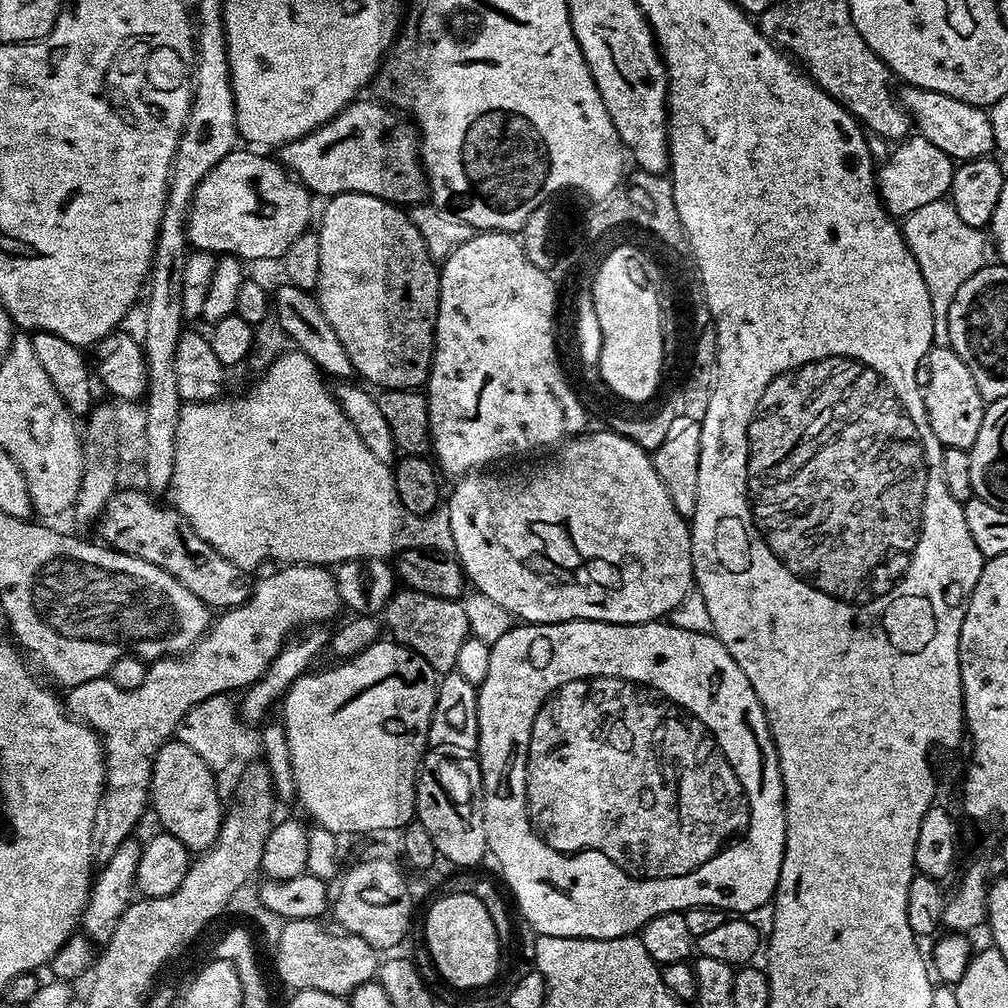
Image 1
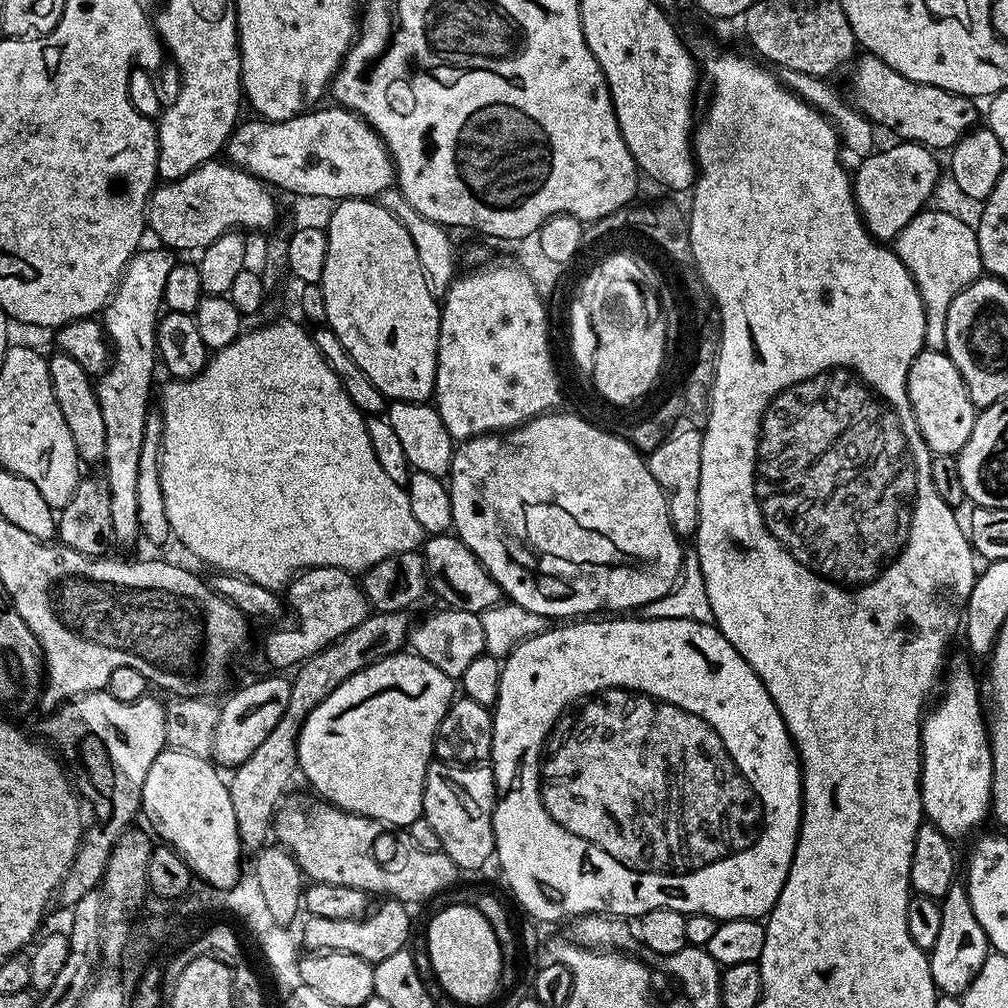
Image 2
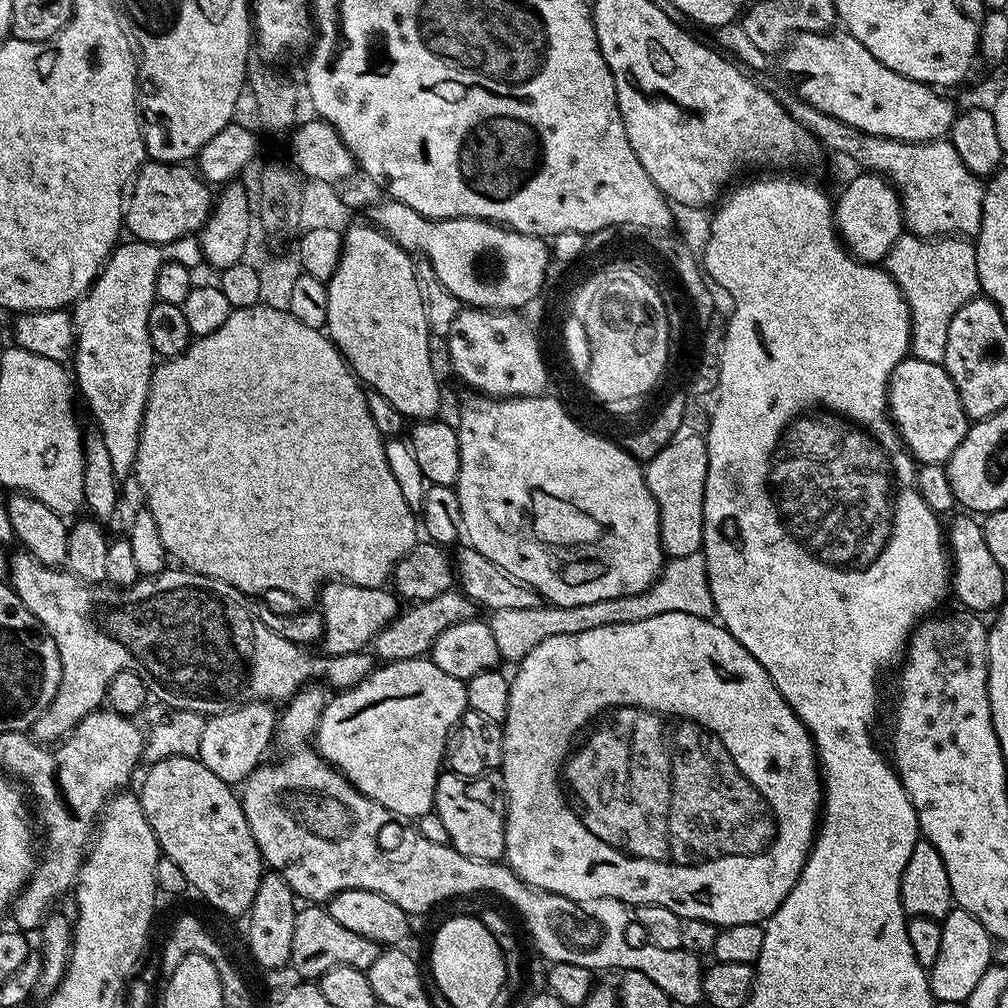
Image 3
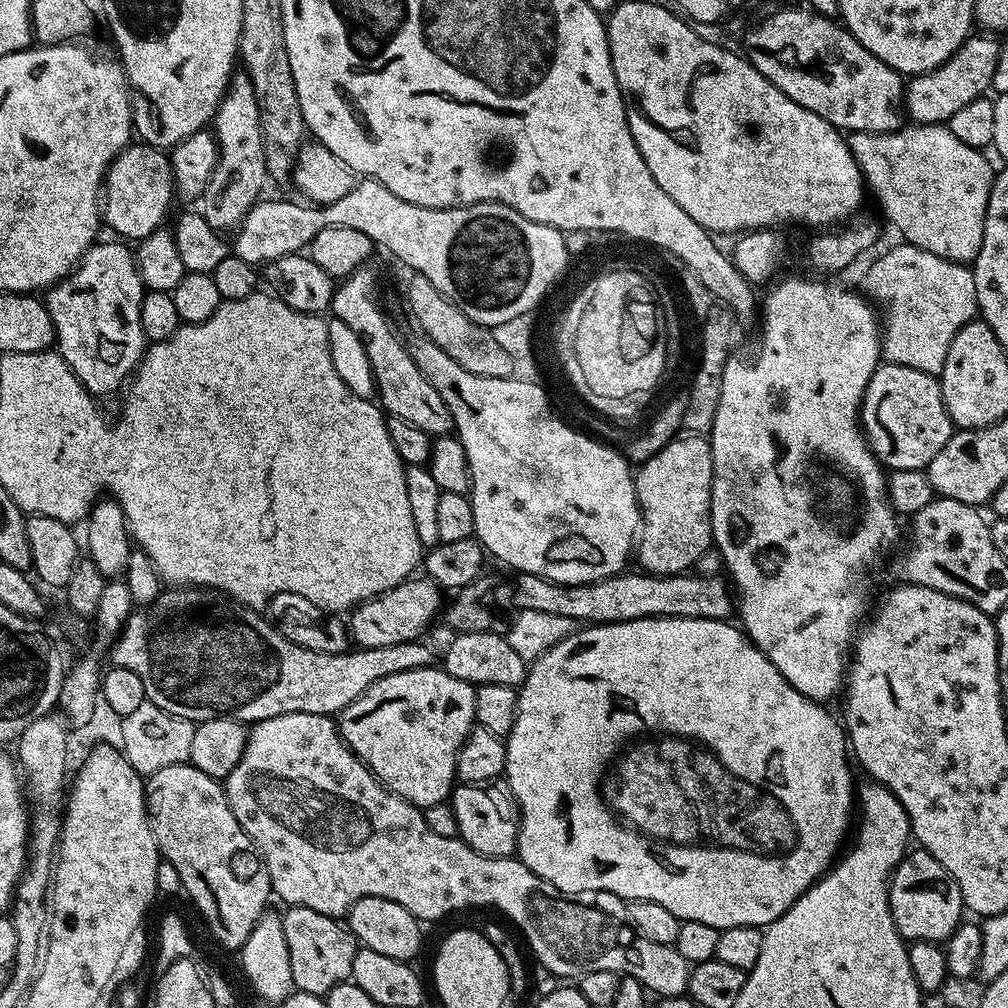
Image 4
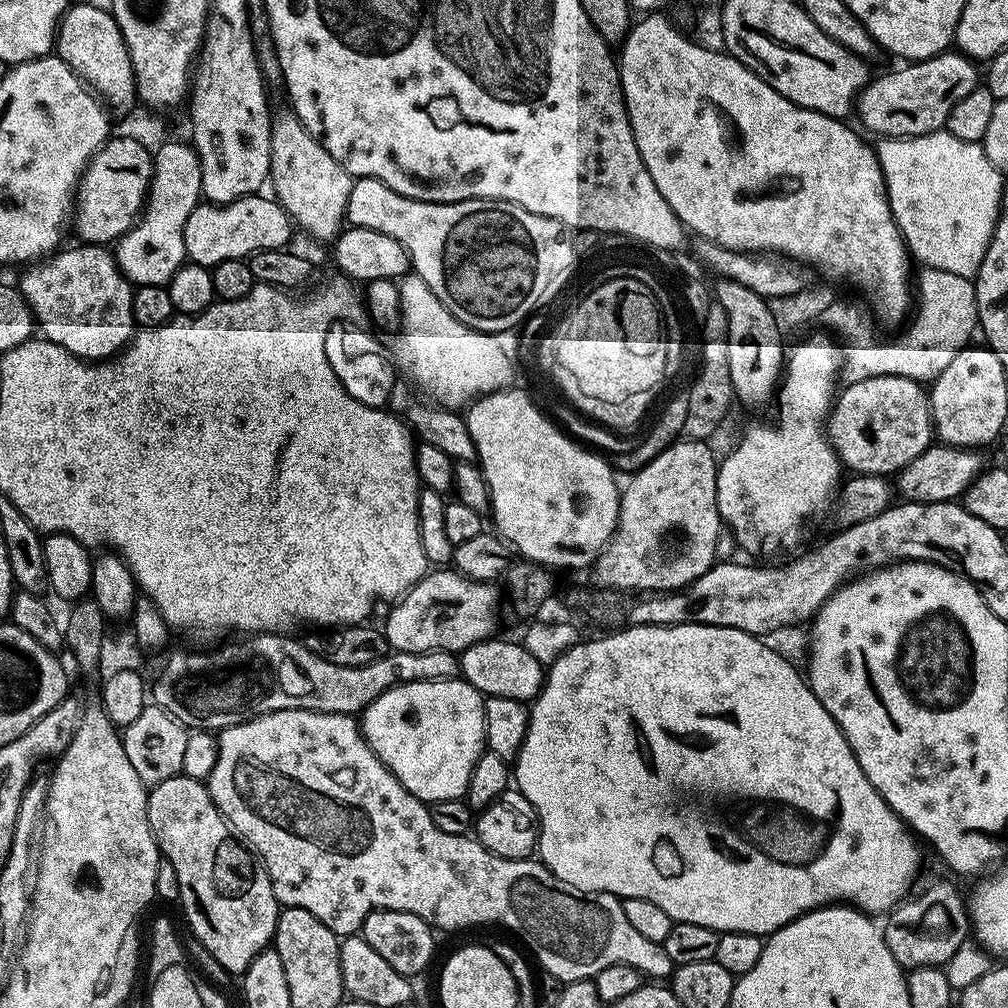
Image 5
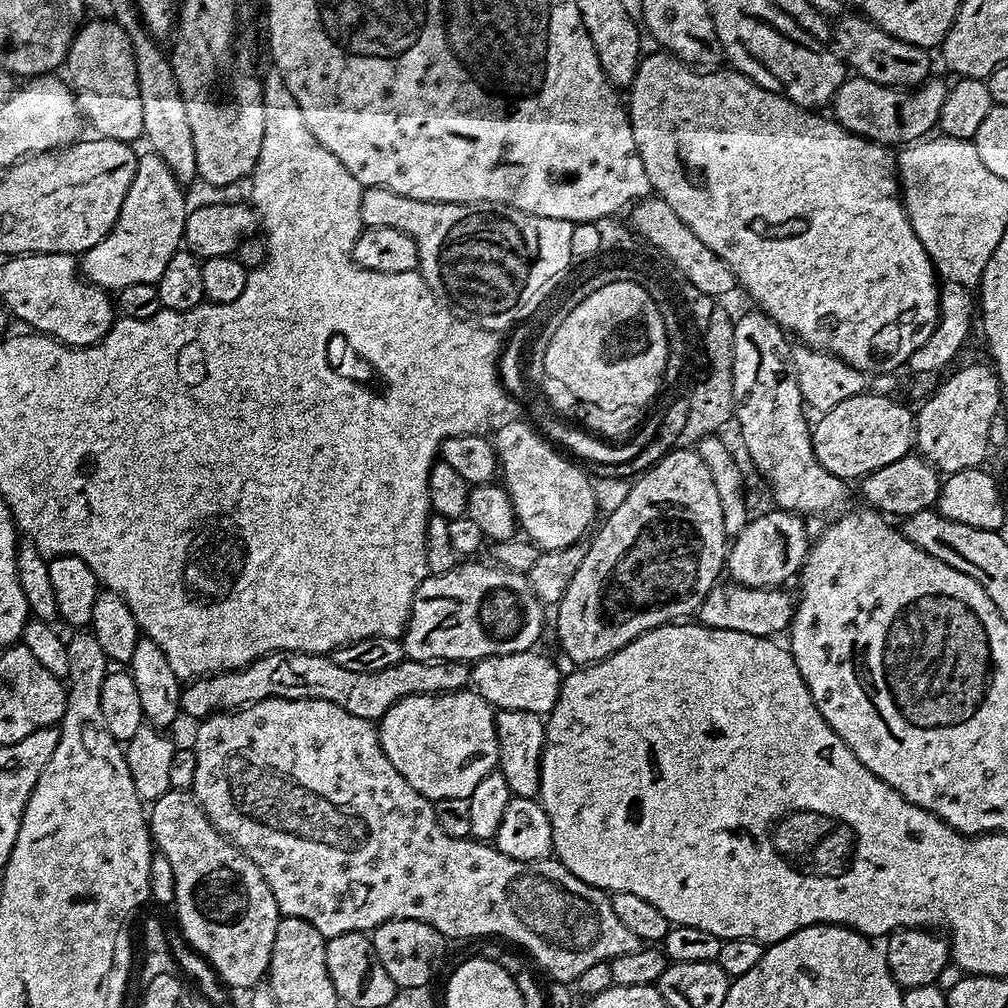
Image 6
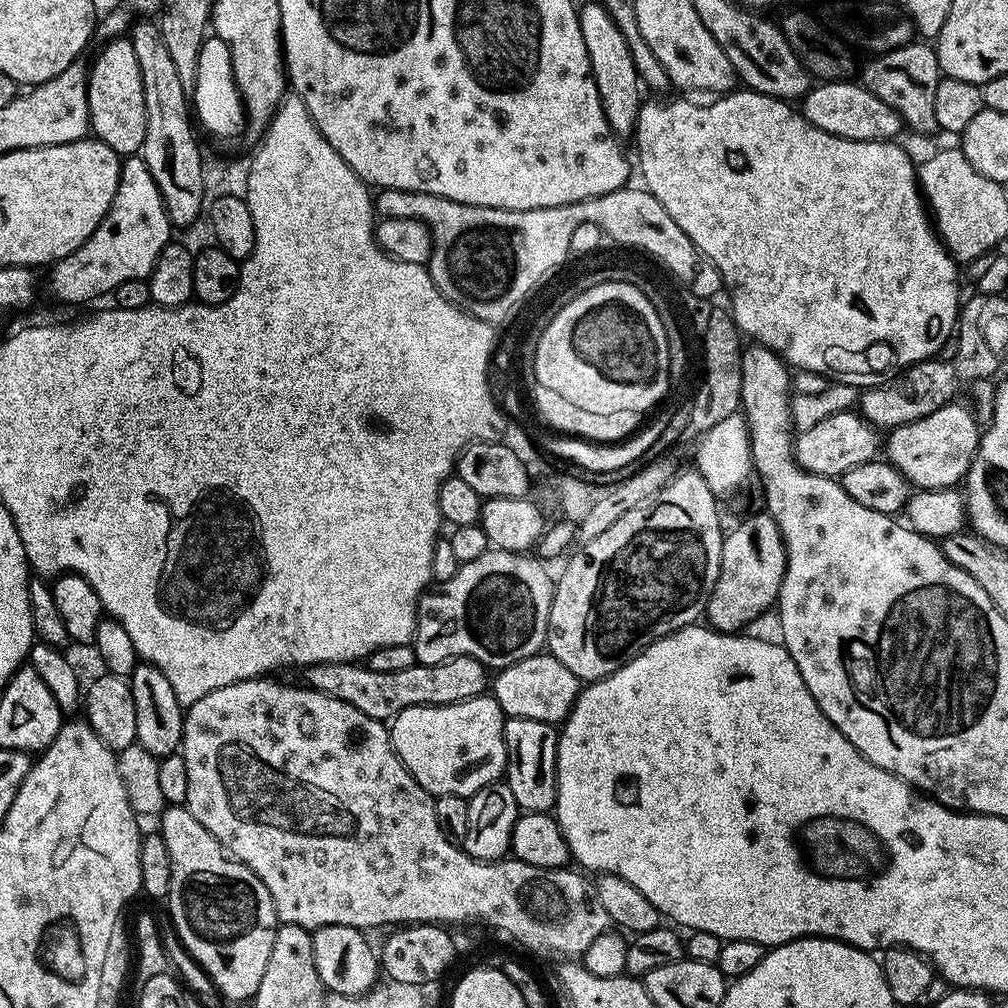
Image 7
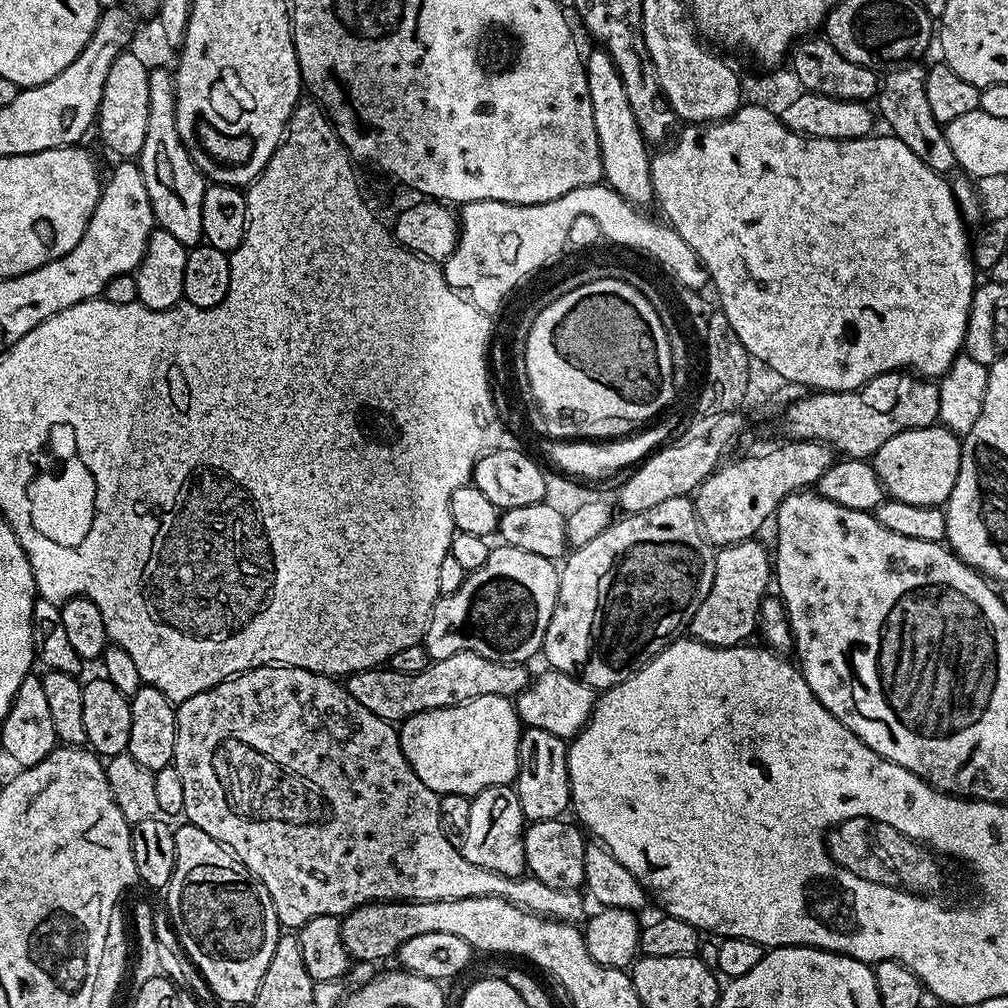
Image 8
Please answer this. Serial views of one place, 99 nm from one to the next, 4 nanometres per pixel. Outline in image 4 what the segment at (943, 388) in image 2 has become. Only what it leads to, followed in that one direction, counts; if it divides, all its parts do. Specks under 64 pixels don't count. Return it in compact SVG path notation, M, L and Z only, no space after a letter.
M887 362L876 367L866 386L859 423L862 425L862 433L868 441L872 455L888 470L927 469L934 454L938 454L938 450L942 450L942 446L950 442L954 431L952 419L944 405L939 379L922 370L914 370L910 366L898 366Z

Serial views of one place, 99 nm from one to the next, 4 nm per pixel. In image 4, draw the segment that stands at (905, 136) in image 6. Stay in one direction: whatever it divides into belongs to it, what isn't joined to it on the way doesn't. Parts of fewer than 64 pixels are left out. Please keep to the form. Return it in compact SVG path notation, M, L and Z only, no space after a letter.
M992 34L969 35L962 46L942 66L907 81L902 97L902 108L909 121L921 124L943 125L962 106L974 102L974 98L985 95L992 87L994 69L998 63L1000 40Z

